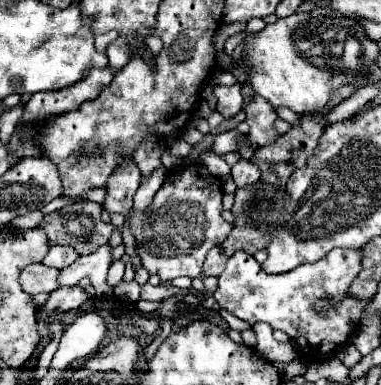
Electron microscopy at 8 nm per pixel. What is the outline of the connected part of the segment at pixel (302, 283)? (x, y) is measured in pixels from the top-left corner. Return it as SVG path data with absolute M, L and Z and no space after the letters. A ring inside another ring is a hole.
M335 249L315 263L305 263L301 267L295 267L293 271L279 275L267 275L251 255L247 255L245 251L237 251L227 261L227 267L219 277L219 289L213 293L213 297L223 309L247 321L249 325L265 321L273 329L287 333L299 349L317 351L319 355L329 357L339 351L361 325L365 299L357 299L349 293L349 287L359 273L359 249ZM323 295L341 299L341 305L337 309L331 309L325 317L317 317L317 313L313 311L313 303Z

